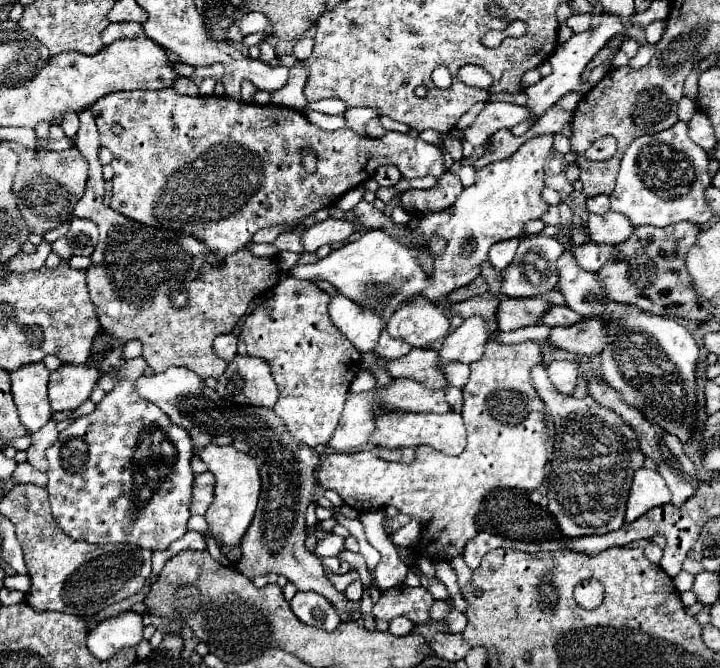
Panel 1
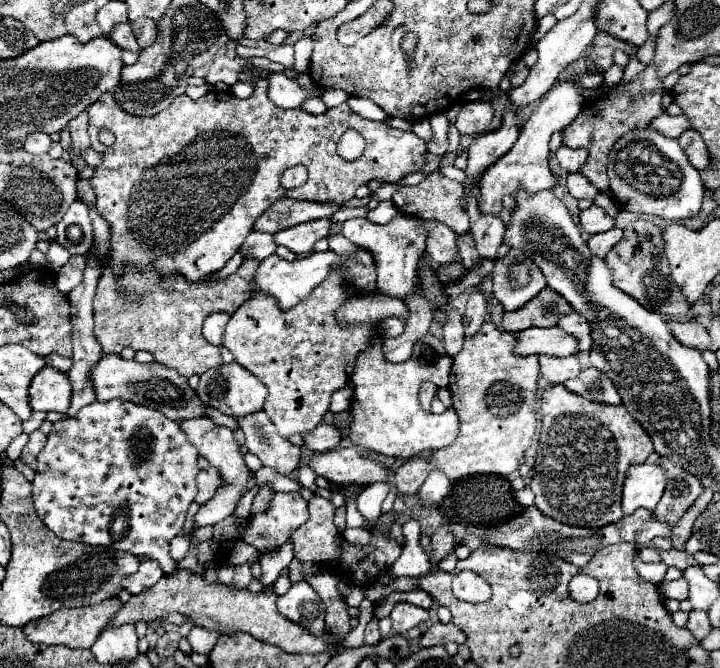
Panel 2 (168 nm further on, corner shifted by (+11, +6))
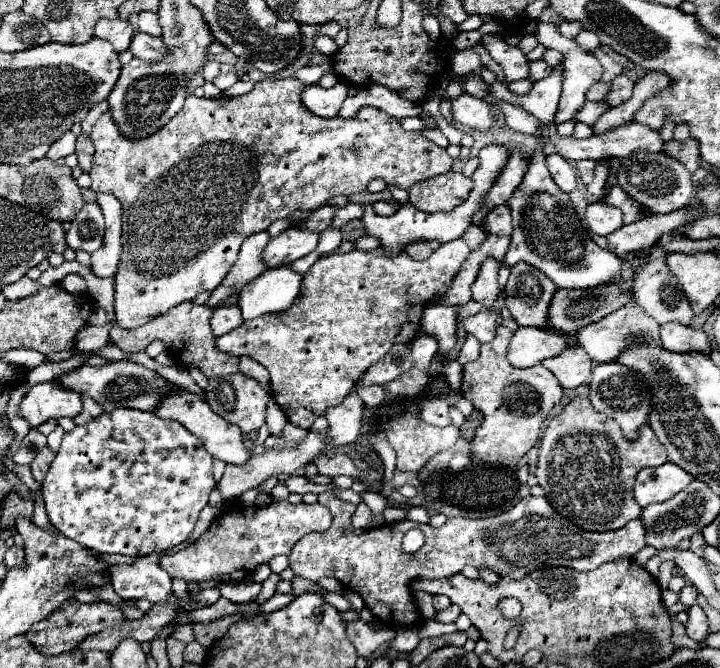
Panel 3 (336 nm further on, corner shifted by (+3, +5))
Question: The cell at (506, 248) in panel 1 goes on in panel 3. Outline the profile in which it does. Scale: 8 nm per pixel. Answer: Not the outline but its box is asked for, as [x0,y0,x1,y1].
[486,206,512,236]

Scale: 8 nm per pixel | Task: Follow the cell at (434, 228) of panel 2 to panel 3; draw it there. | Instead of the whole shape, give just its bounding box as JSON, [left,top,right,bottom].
[216,238,470,430]

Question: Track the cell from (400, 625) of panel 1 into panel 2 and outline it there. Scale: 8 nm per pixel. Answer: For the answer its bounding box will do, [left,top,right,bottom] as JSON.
[390,603,430,633]

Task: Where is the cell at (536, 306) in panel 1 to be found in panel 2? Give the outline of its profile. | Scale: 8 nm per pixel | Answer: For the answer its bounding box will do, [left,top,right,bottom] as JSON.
[500,287,572,333]

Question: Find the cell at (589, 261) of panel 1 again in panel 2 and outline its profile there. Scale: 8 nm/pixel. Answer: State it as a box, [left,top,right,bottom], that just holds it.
[588,227,622,257]

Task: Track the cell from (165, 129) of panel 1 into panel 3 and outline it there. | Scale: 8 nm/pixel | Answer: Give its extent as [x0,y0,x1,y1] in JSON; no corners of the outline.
[90,78,452,328]

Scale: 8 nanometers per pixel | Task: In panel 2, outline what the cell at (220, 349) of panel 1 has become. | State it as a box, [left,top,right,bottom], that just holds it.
[202,313,228,347]

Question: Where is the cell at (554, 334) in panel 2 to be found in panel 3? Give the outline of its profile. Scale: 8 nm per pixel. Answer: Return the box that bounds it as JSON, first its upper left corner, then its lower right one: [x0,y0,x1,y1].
[508,328,566,368]

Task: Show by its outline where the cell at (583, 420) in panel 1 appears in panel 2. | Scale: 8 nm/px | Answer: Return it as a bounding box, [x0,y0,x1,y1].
[530,385,654,527]

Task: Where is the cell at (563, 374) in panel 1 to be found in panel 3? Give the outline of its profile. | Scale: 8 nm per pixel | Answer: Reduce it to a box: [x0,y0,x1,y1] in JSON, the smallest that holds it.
[542,348,592,388]

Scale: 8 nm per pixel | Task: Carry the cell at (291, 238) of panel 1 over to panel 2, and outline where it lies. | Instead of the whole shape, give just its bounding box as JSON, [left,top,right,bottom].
[240,231,276,261]

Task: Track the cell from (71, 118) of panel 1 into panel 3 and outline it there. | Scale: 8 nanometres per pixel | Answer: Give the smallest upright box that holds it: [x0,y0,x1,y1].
[76,134,94,172]

